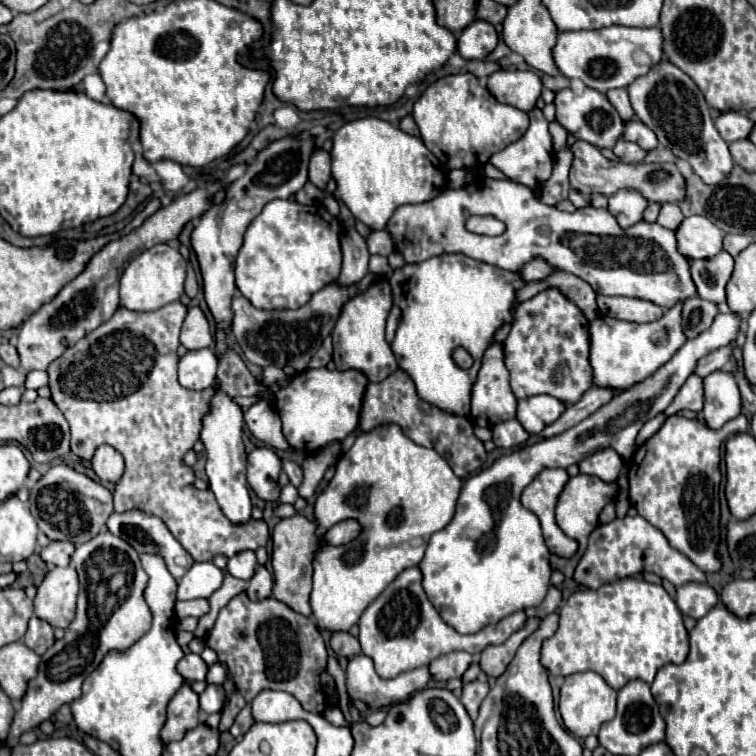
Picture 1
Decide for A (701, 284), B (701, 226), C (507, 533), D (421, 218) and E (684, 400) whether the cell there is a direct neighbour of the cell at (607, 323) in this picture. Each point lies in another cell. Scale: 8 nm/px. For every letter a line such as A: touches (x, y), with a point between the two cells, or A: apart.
A: apart
B: apart
C: touches (658, 368)
D: touches (673, 304)
E: apart

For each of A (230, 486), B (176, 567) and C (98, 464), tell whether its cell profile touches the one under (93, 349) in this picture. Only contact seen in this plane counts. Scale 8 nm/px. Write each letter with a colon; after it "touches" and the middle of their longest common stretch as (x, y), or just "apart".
A: touches (222, 512)
B: touches (165, 524)
C: touches (115, 450)

